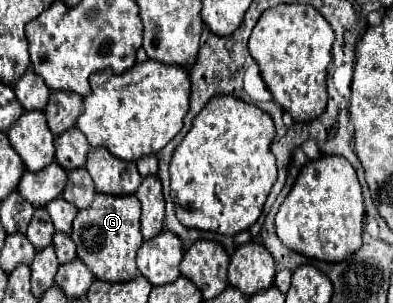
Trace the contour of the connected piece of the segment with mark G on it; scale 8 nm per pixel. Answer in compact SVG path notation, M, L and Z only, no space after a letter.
M95 195L89 209L81 209L73 221L71 239L77 245L77 257L93 271L97 279L109 283L131 281L137 273L135 255L143 243L139 231L141 205L135 195Z

